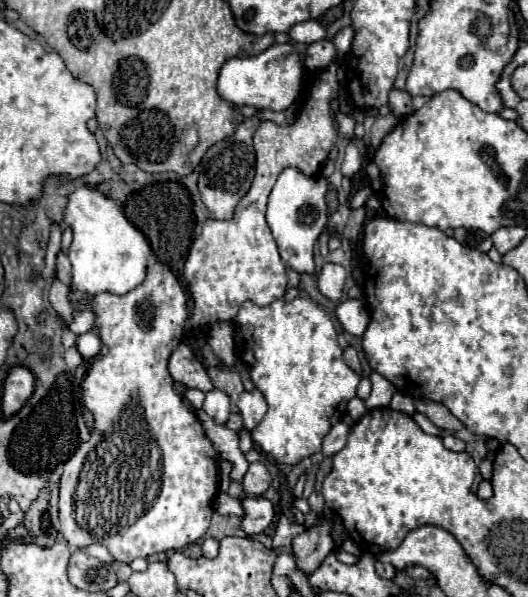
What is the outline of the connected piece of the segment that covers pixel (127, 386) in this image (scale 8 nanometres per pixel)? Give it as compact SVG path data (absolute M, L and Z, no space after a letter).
M156 262L148 268L146 280L132 292L124 294L124 296L114 296L114 294L98 294L94 298L94 312L96 312L96 326L100 328L100 340L108 346L108 354L100 356L86 372L86 378L82 382L82 400L84 406L94 414L94 428L92 430L92 438L88 440L86 446L80 446L74 456L64 464L64 474L60 480L60 534L64 538L64 542L72 548L86 548L90 544L102 544L110 550L110 554L118 560L118 562L132 562L134 558L148 558L152 554L158 552L166 552L166 550L182 550L188 544L196 542L198 538L204 536L204 532L210 526L210 518L214 514L212 506L218 494L218 452L214 450L212 442L208 440L208 436L204 434L204 428L200 424L200 420L194 416L194 412L182 402L182 398L176 394L174 390L174 380L168 372L168 358L170 354L176 350L176 346L182 340L182 332L184 332L184 324L188 320L188 308L186 308L186 294L180 286L180 282L176 280L176 276L170 272L168 266L164 266L162 262Z

